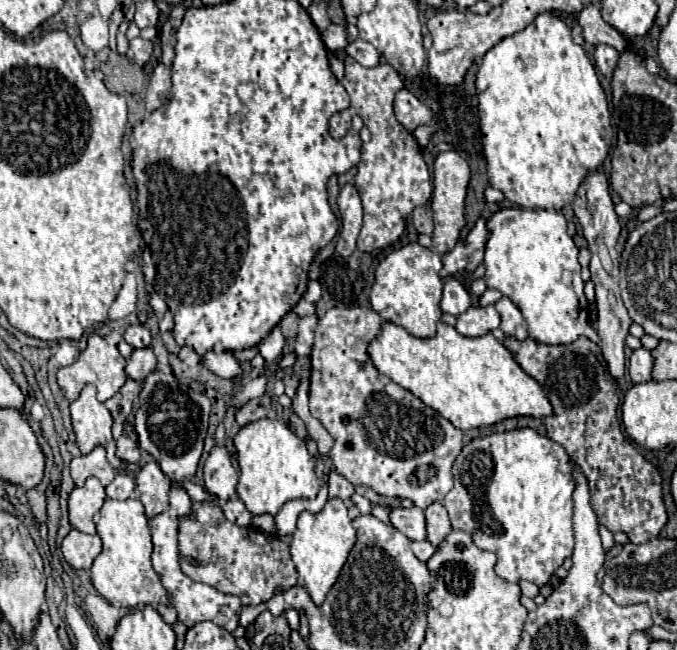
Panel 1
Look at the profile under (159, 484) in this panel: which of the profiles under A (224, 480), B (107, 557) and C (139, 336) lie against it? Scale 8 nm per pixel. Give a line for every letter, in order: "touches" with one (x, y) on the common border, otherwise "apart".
A: apart
B: touches (143, 506)
C: apart

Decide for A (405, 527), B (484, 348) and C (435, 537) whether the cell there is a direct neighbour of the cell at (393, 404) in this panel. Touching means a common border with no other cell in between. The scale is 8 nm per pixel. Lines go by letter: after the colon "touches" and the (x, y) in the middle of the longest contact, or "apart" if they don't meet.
A: touches (419, 507)
B: touches (404, 387)
C: touches (432, 503)

